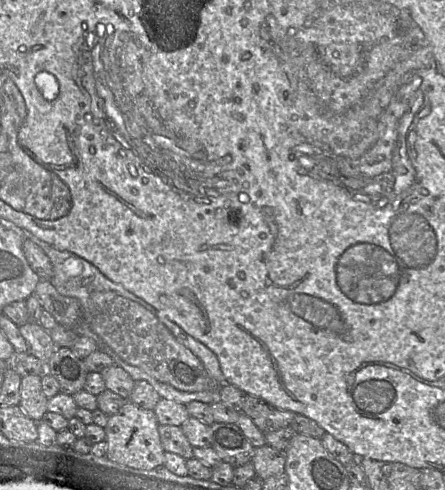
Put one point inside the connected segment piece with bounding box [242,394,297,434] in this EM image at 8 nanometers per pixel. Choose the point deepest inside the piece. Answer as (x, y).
(267, 418)

